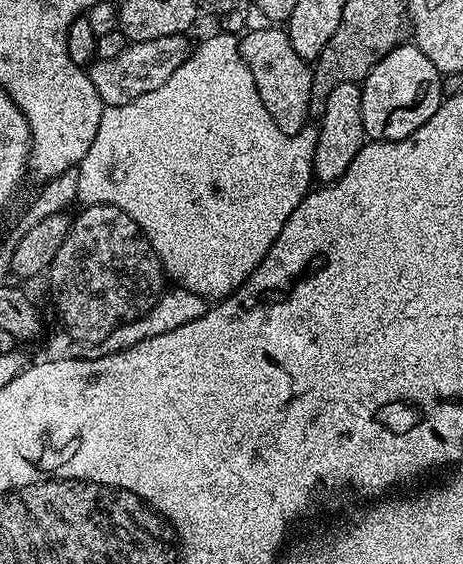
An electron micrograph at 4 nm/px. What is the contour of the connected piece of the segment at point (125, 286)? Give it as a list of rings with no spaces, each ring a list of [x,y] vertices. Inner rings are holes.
[[[88,205],[81,211],[83,213],[79,217],[71,220],[68,235],[64,243],[60,243],[60,251],[56,251],[56,259],[52,259],[50,264],[50,297],[63,327],[70,332],[70,341],[99,341],[112,335],[116,327],[143,317],[158,302],[164,292],[164,274],[149,239],[120,207]]]

